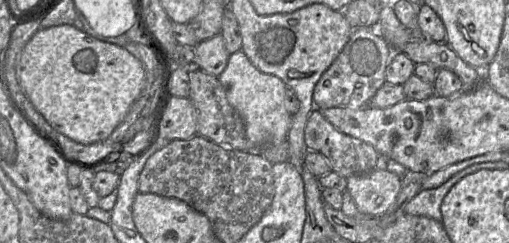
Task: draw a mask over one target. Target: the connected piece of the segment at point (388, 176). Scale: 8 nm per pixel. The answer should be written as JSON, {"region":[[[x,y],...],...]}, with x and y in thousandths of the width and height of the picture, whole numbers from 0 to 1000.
{"region":[[[731,700],[717,716],[680,733],[680,786],[688,794],[701,864],[715,889],[747,889],[776,835],[786,786],[788,728],[762,700]]]}

